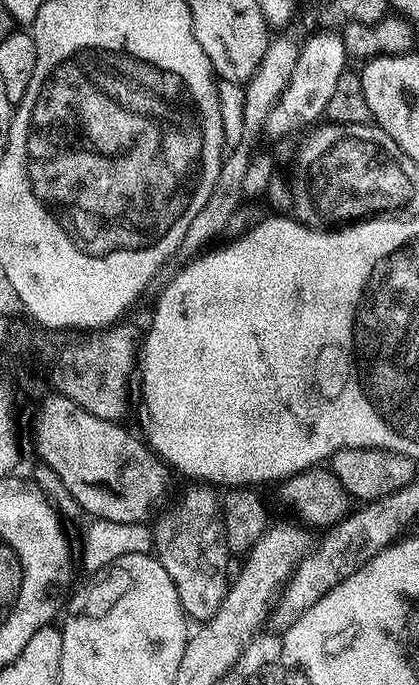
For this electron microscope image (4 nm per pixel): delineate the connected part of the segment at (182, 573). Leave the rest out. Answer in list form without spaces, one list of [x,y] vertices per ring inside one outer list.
[[[212,486],[203,490],[204,504],[200,500],[188,500],[173,512],[162,513],[156,526],[154,524],[154,555],[166,574],[170,574],[184,615],[196,622],[209,620],[218,606],[222,606],[222,598],[228,593],[230,583],[226,576],[230,553],[222,535],[218,492]]]

